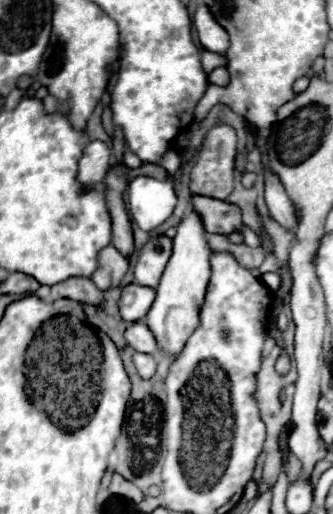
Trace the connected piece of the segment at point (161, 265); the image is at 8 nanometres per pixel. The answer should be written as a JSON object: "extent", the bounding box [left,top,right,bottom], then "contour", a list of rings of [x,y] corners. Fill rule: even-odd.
{"extent":[134,236,172,288],"contour":[[[166,236],[150,238],[142,246],[140,258],[138,258],[136,268],[134,268],[136,282],[142,286],[156,288],[168,260],[170,260],[170,254],[172,254],[172,240],[170,238],[166,238]]]}

